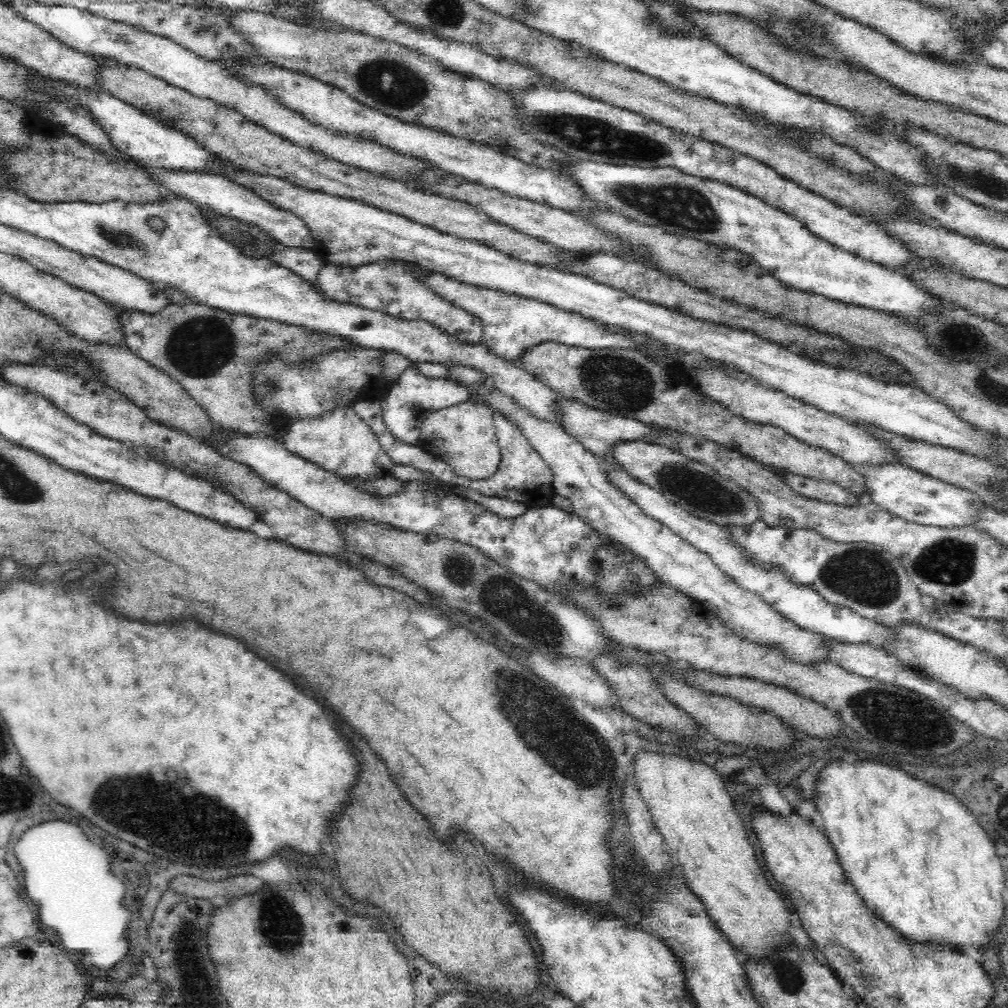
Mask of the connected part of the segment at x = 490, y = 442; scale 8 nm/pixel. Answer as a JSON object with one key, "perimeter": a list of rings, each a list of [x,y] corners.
{"perimeter":[[[470,399],[435,411],[427,417],[418,446],[424,452],[446,462],[456,475],[472,480],[493,476],[501,459],[492,409]]]}

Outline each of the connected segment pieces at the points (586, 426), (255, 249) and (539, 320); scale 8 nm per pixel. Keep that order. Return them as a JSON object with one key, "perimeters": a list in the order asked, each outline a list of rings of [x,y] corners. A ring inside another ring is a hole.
{"perimeters":[[[[560,398],[560,404],[561,424],[564,425],[565,432],[577,442],[580,442],[586,450],[593,452],[598,458],[607,455],[614,444],[634,441],[657,444],[658,438],[665,435],[663,428],[646,425],[629,417],[601,412],[590,406],[578,403],[578,401],[573,399]]],[[[200,208],[200,210],[204,217],[204,223],[208,223],[211,229],[229,241],[234,248],[240,249],[247,257],[271,258],[275,244],[280,243],[272,235],[268,235],[266,231],[254,224],[218,215],[208,209]],[[206,212],[209,214],[206,215]]],[[[426,269],[425,272],[428,274],[424,276],[424,283],[438,293],[438,296],[450,304],[465,309],[466,312],[474,313],[481,320],[483,328],[481,342],[487,346],[491,354],[501,356],[507,362],[520,364],[522,352],[545,343],[546,340],[578,348],[619,348],[635,351],[639,349],[625,332],[608,331],[607,327],[596,320],[576,312],[562,310],[554,305],[518,294],[458,282],[433,270]]]]}

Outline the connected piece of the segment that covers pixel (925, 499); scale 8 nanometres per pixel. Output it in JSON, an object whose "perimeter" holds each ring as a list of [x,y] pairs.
{"perimeter":[[[860,465],[856,471],[866,480],[869,503],[876,503],[906,522],[928,527],[969,527],[982,503],[969,490],[924,475],[919,471],[897,465]]]}

